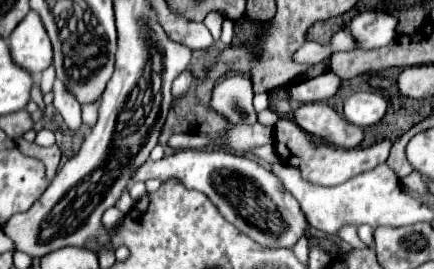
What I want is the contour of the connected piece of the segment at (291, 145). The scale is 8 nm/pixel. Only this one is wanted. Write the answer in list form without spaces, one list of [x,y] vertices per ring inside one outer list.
[[[281,119],[275,125],[275,149],[277,149],[277,155],[281,157],[281,161],[289,163],[291,167],[297,167],[301,171],[301,175],[305,175],[305,179],[309,179],[313,183],[321,183],[321,185],[337,185],[361,171],[367,171],[367,169],[377,167],[379,163],[385,163],[389,157],[391,143],[381,141],[367,149],[361,149],[361,147],[343,149],[343,147],[335,147],[327,143],[313,143],[310,136],[294,121]]]

